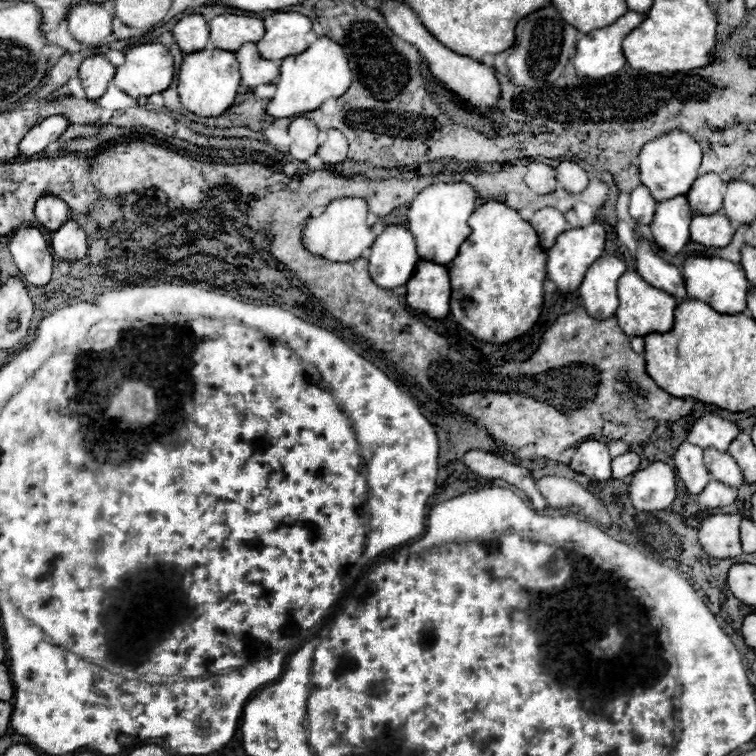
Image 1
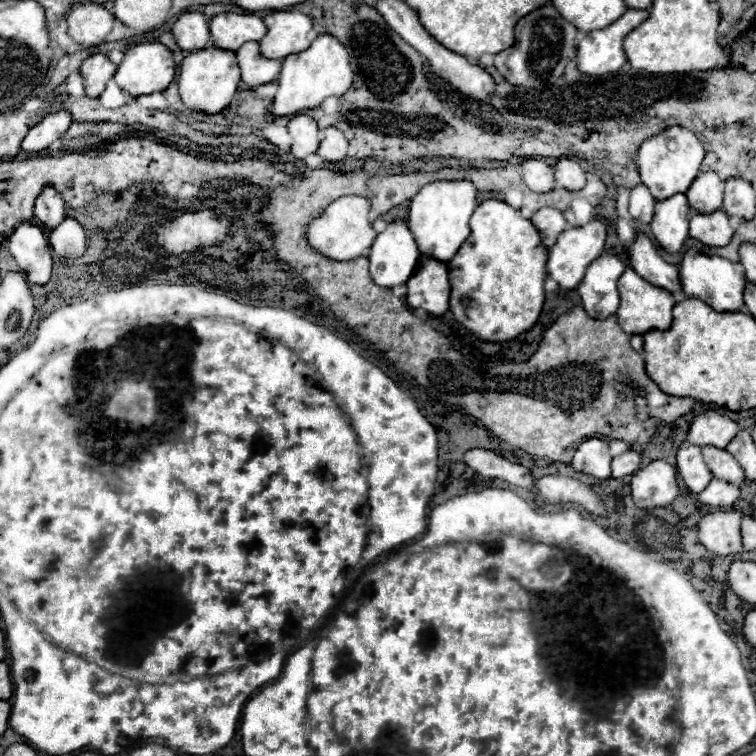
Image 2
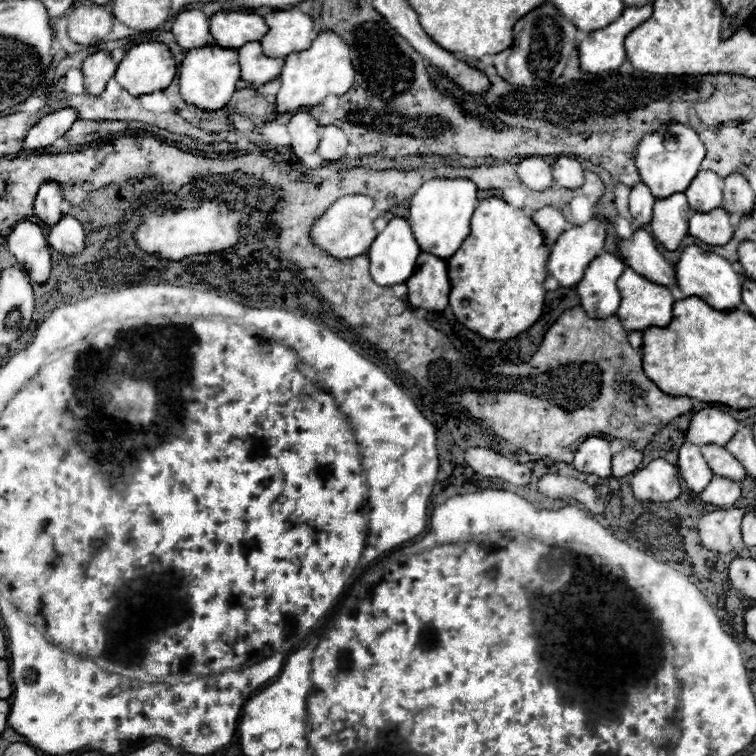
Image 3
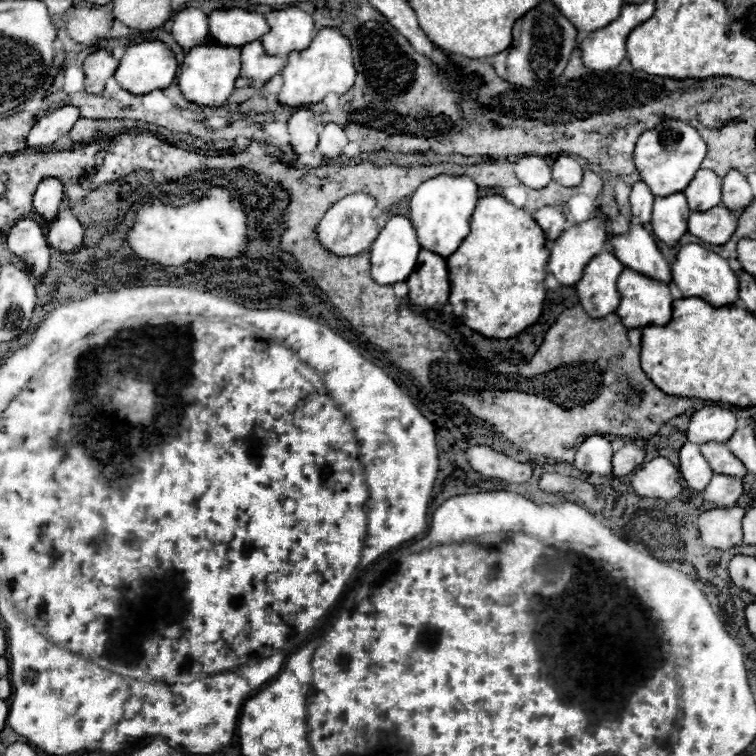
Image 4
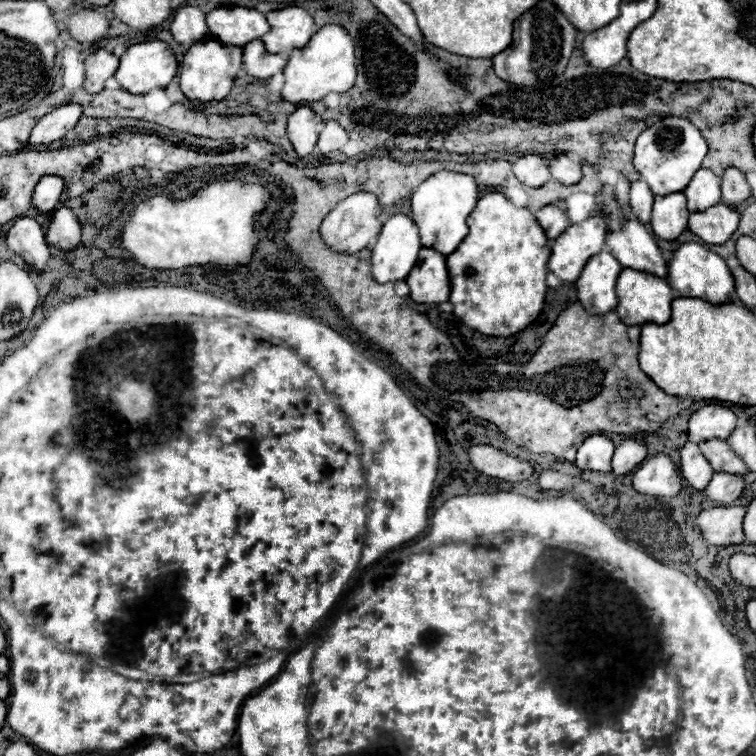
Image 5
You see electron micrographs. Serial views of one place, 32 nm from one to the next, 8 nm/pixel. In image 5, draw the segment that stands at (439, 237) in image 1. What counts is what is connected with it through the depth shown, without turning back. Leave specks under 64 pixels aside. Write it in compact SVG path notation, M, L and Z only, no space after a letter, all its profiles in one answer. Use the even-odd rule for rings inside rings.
M444 170L444 172L430 176L428 180L424 180L412 194L412 202L410 202L412 220L418 226L420 244L424 248L434 248L436 252L440 252L444 256L452 254L468 234L466 218L474 210L478 198L480 198L478 184L468 174L454 174L454 172Z

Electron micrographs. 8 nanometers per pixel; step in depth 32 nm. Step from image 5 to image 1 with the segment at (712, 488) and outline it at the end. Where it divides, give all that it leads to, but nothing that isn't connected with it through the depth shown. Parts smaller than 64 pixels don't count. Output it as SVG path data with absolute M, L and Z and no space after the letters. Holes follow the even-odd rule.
M710 480L706 484L706 488L696 498L696 504L700 508L704 508L704 510L730 506L734 502L736 502L736 490L726 486L726 484L722 484L722 482L716 482L716 480Z

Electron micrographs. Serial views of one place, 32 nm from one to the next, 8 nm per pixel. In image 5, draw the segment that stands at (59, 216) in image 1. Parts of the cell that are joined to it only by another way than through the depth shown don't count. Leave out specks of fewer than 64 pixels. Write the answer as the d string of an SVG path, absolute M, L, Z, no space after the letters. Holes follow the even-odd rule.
M42 176L42 180L36 184L34 192L34 208L42 212L44 216L52 218L52 214L60 206L60 198L64 192L64 180L58 176Z

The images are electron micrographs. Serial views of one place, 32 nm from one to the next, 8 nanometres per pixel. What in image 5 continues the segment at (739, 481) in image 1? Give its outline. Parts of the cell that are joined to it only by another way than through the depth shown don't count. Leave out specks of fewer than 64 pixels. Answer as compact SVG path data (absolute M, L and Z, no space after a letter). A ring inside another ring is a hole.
M708 440L700 444L702 454L714 468L714 472L728 472L734 476L744 476L746 474L746 464L730 450L728 442L722 440Z

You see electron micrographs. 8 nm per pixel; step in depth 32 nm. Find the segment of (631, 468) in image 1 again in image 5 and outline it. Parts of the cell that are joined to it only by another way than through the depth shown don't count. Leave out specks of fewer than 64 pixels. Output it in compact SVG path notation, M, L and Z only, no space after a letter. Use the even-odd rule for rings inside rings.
M622 440L622 444L616 448L612 456L612 472L616 476L624 476L644 460L646 460L646 444L638 440Z

